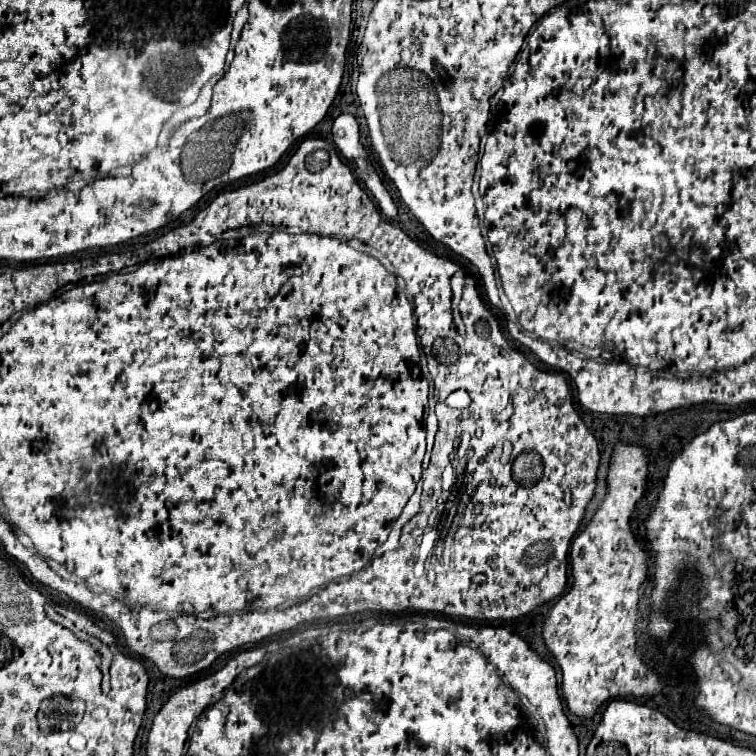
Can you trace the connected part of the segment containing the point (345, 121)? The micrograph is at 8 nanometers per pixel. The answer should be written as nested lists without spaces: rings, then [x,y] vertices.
[[[340,115],[334,121],[332,127],[332,135],[334,135],[334,143],[340,149],[340,153],[348,159],[348,161],[356,161],[356,159],[368,159],[362,143],[360,143],[360,127],[358,121],[352,115]]]

